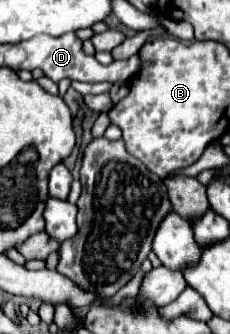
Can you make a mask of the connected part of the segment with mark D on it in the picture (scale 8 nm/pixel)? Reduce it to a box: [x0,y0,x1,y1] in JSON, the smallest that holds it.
[21,33,139,83]

